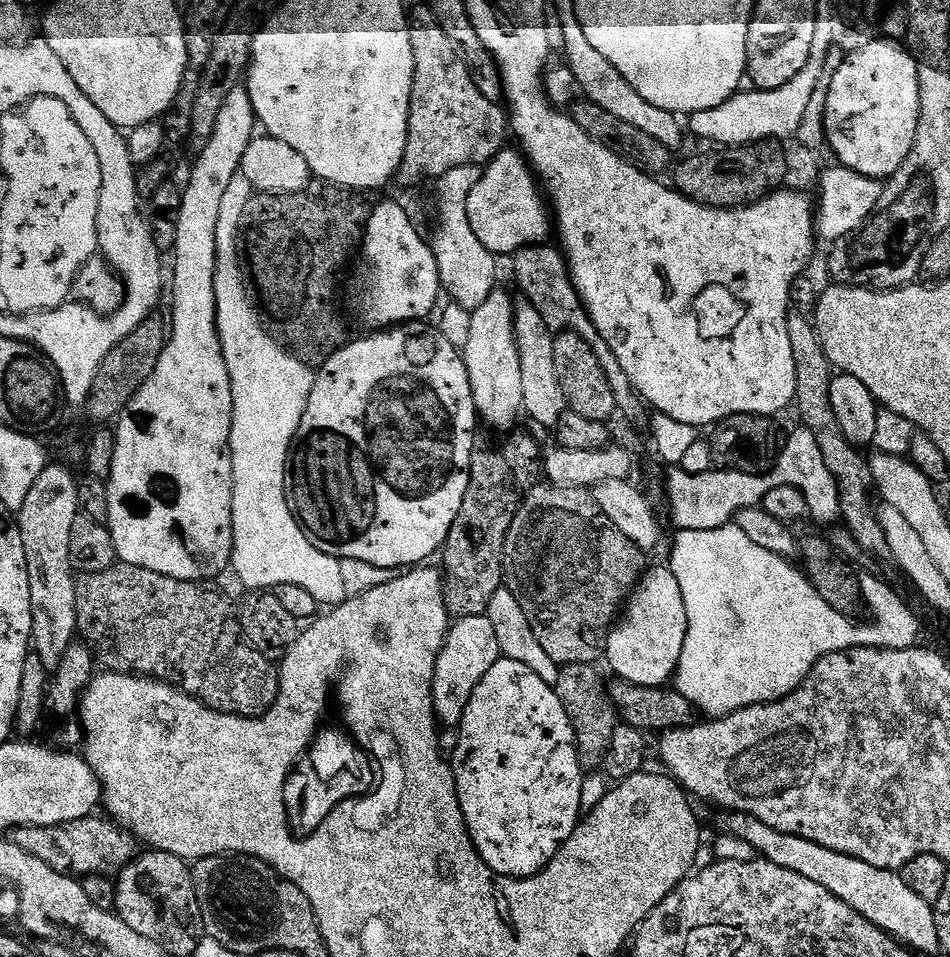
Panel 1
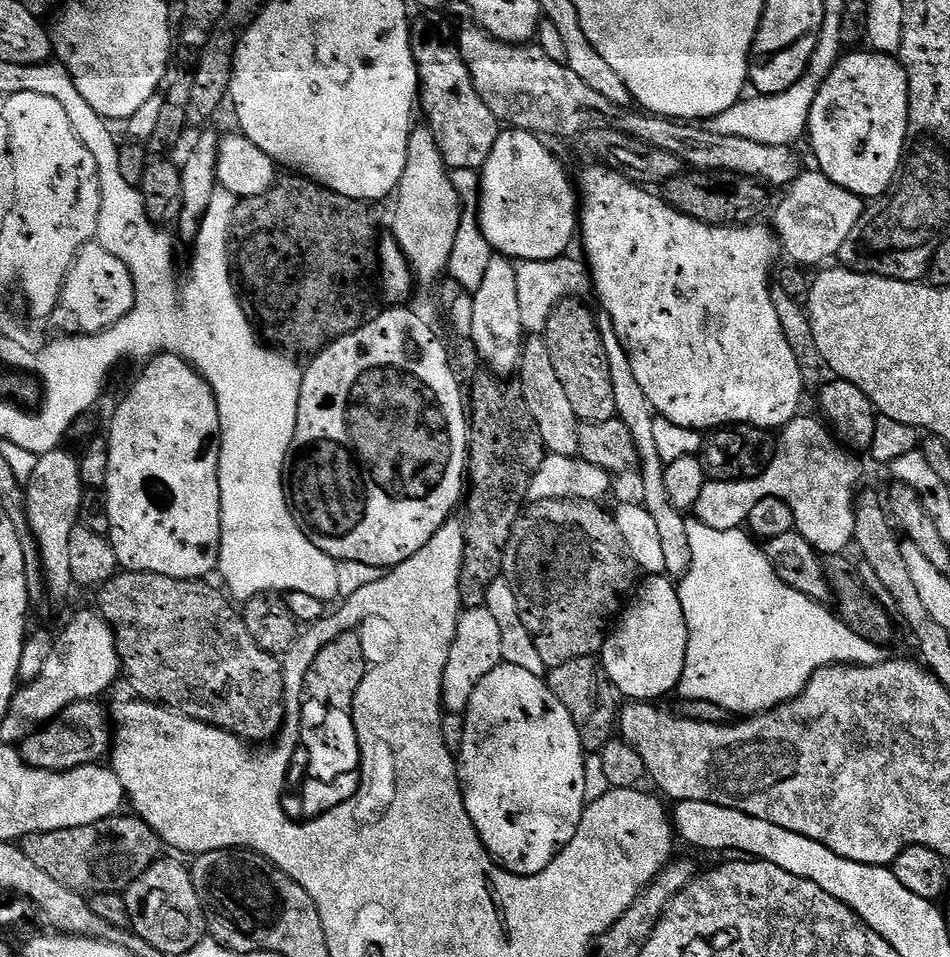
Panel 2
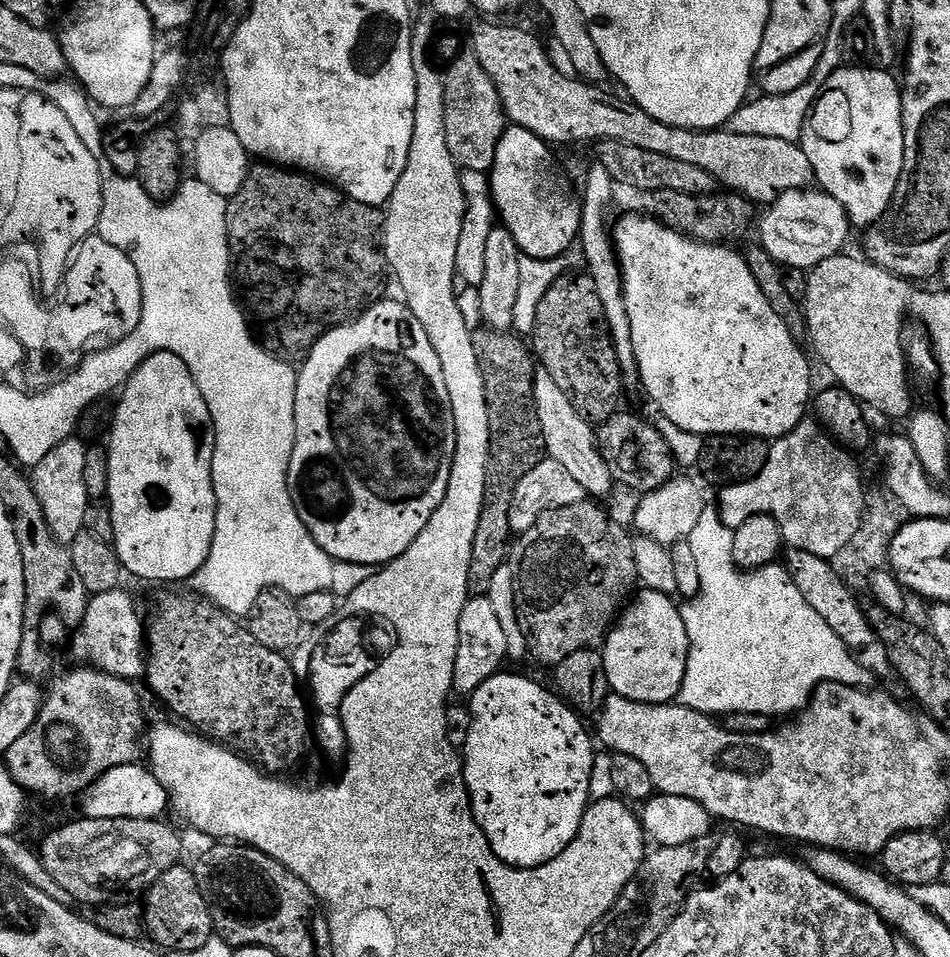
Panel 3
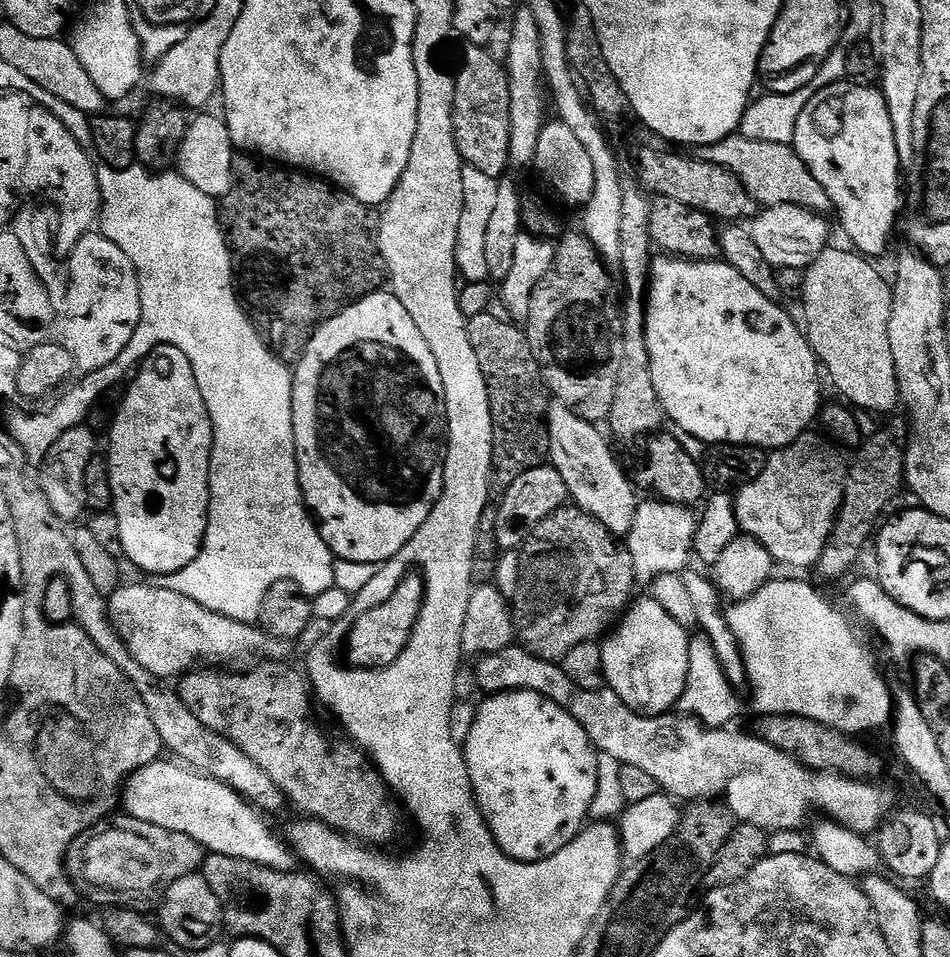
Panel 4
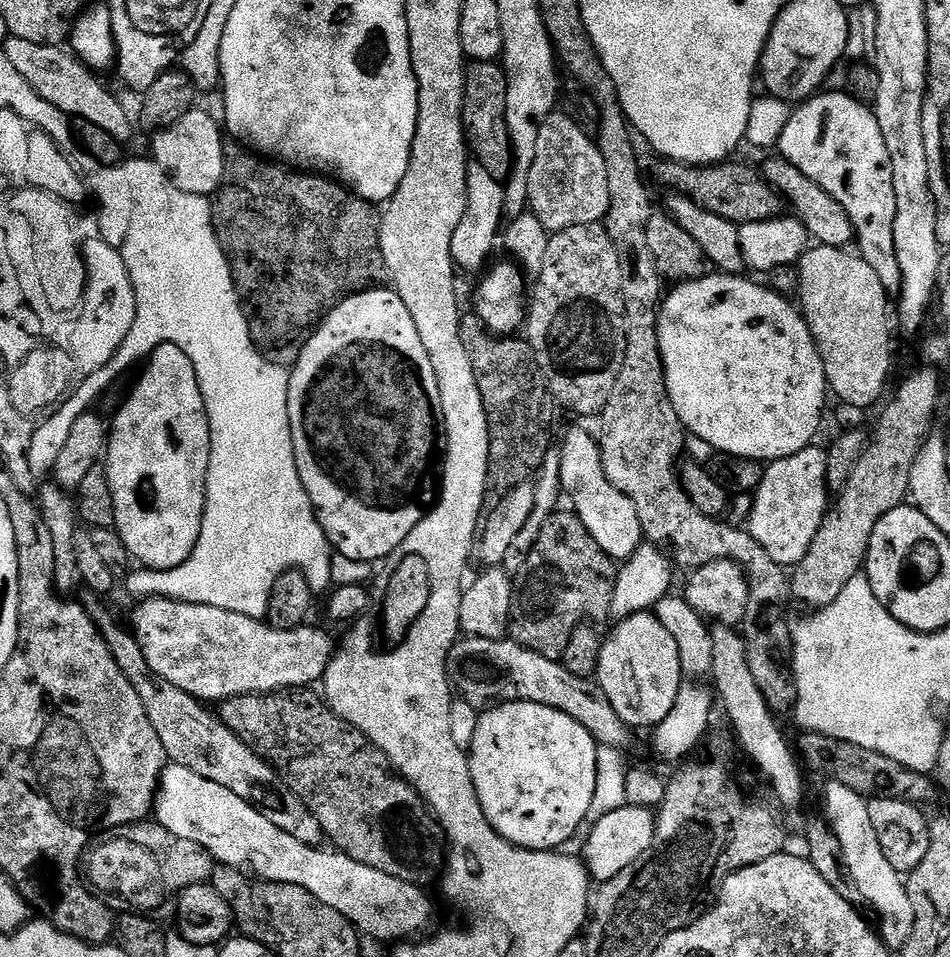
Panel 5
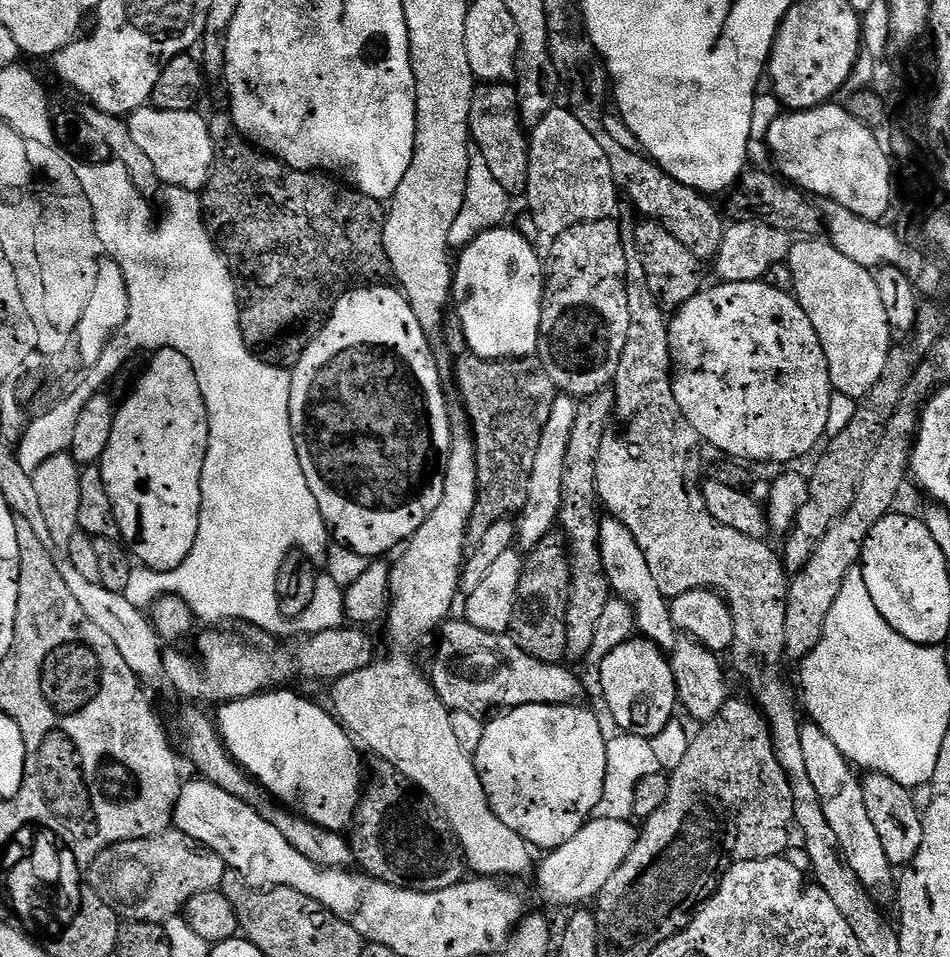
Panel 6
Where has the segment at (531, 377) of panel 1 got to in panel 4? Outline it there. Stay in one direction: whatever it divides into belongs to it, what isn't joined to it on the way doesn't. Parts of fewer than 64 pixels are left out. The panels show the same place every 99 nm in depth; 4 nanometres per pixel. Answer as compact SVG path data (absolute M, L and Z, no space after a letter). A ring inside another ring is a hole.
M553 403L548 409L550 464L558 470L558 474L562 474L562 482L566 482L571 503L602 522L602 526L606 526L613 536L624 538L634 524L637 489L629 473L627 476L623 466L616 461L608 445L609 437L604 437L596 428L599 427L593 421L575 416L565 404Z

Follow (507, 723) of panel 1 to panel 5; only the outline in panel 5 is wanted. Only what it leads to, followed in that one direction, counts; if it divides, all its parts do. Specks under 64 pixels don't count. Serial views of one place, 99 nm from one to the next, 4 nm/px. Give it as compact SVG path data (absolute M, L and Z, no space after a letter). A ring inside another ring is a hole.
M521 700L489 707L480 716L474 730L468 765L476 801L482 806L492 829L519 848L529 848L535 852L563 849L563 844L585 826L588 819L595 790L597 747L586 726L574 722L574 718L562 710Z

